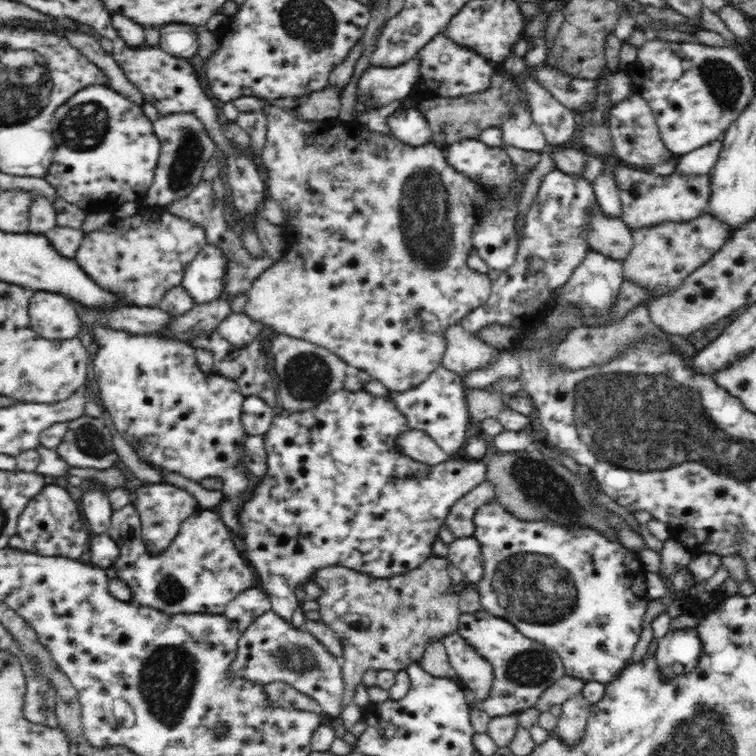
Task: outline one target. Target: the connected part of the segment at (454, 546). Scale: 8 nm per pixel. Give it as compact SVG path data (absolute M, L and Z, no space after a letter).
M473 537L455 538L448 545L447 559L466 576L465 582L475 586L483 576L483 560L479 542Z

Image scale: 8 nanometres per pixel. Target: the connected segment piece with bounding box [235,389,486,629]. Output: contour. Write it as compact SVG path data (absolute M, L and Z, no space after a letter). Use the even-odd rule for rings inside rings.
M340 389L330 394L326 400L320 402L305 411L282 410L275 416L270 424L270 428L264 433L265 452L267 453L267 474L264 479L260 479L260 484L254 488L253 496L245 502L242 512L238 512L240 527L235 533L235 538L243 552L243 556L252 566L254 572L262 579L262 587L271 602L271 610L280 618L287 620L294 628L301 629L306 622L304 610L296 599L296 589L299 585L309 582L309 578L314 571L320 567L328 565L344 565L358 570L358 572L368 573L373 577L394 577L400 574L410 573L425 560L432 557L433 547L437 540L440 528L445 524L446 516L450 508L462 498L464 493L474 490L476 486L486 481L486 466L483 461L474 460L448 460L445 461L444 470L432 470L434 466L417 462L402 455L396 449L396 438L401 432L410 429L406 417L396 408L396 405L388 398L377 397L368 393L364 389L351 391Z

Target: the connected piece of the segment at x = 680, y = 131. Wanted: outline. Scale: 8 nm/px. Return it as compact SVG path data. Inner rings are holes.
M650 36L650 39L638 48L636 62L640 64L642 72L636 80L645 80L642 86L638 84L636 88L649 103L666 148L676 156L714 143L714 140L721 140L730 124L737 120L755 96L754 72L746 66L742 55L732 47L718 48L700 42L666 41Z

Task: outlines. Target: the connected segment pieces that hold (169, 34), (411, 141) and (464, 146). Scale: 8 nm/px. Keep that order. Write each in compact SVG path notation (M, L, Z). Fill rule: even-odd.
M173 23L160 28L159 46L172 56L188 59L198 54L197 30L188 24Z
M416 107L398 108L387 118L386 123L391 134L406 144L418 147L432 142L429 124Z
M464 139L444 147L446 162L456 170L462 172L478 186L489 187L489 199L485 202L483 215L473 226L472 245L474 251L486 262L490 269L501 270L510 268L516 260L520 237L517 230L518 204L518 173L516 165L505 146L491 147L476 139Z

